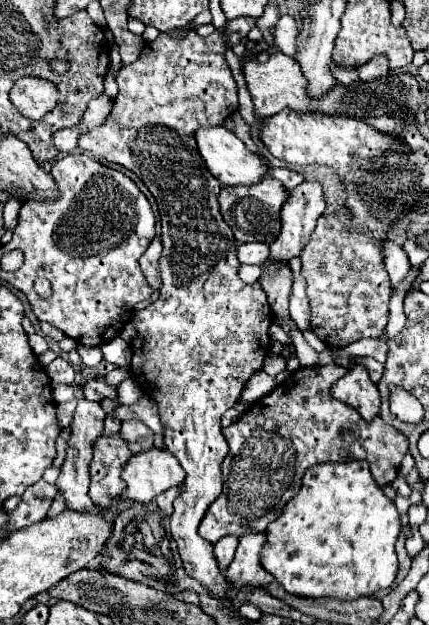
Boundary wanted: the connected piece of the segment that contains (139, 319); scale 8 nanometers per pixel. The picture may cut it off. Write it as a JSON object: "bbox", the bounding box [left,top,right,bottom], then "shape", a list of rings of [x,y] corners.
{"bbox":[77,18,273,600],"shape":[[[257,18],[229,20],[223,30],[215,30],[211,36],[203,38],[195,30],[181,28],[175,36],[159,34],[153,42],[147,42],[141,56],[119,70],[115,78],[119,84],[119,94],[113,100],[111,114],[105,124],[87,130],[79,136],[77,148],[81,152],[91,152],[93,156],[105,158],[133,170],[145,186],[151,190],[159,204],[161,218],[161,238],[163,252],[159,258],[161,288],[159,298],[145,310],[137,310],[131,322],[137,328],[137,336],[131,340],[133,358],[129,364],[131,376],[139,382],[141,390],[153,398],[159,406],[161,422],[165,424],[165,446],[177,456],[183,470],[187,472],[181,492],[173,502],[171,514],[171,534],[177,542],[177,550],[183,560],[185,572],[199,580],[213,596],[225,600],[227,580],[213,560],[213,546],[197,534],[199,522],[203,520],[207,508],[221,494],[221,462],[227,456],[227,442],[221,434],[221,416],[229,410],[241,396],[247,380],[263,368],[263,360],[271,348],[269,326],[273,324],[273,312],[269,308],[263,288],[255,284],[243,284],[237,276],[237,244],[231,228],[223,222],[219,214],[219,190],[221,184],[205,168],[199,156],[195,130],[197,126],[217,126],[223,124],[233,112],[237,112],[237,82],[227,64],[225,52],[227,44],[239,44],[245,40],[251,28],[255,28]]]}

